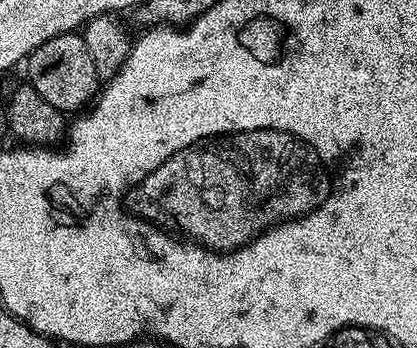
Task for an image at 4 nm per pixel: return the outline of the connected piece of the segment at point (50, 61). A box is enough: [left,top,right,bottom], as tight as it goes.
[26,32,98,115]

